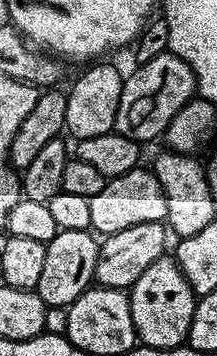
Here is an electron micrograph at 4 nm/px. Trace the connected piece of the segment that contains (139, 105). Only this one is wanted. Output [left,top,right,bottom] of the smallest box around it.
[113,51,197,143]

